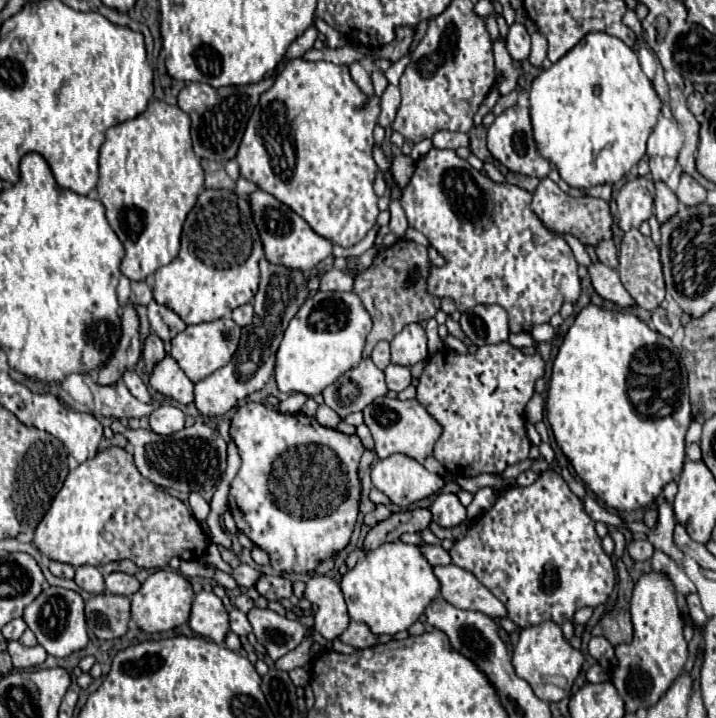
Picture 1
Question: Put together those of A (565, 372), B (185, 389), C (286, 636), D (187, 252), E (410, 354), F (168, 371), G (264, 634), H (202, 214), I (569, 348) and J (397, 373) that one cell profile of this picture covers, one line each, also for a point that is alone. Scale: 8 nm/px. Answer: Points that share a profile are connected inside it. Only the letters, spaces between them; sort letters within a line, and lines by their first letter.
A I
B F
C G
D H
E
J

